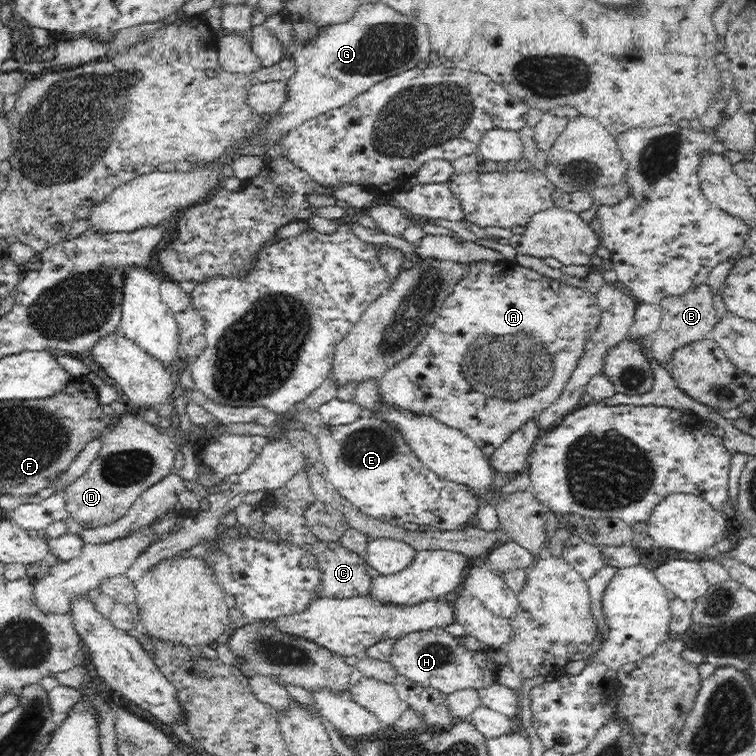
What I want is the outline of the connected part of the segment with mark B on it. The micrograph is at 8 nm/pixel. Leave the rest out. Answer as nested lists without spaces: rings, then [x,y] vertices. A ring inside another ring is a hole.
[[[708,283],[692,286],[680,294],[666,294],[664,298],[660,298],[659,305],[662,309],[662,318],[650,349],[656,360],[664,364],[670,358],[672,350],[692,341],[708,338],[711,330],[723,318],[714,306],[714,290]]]

